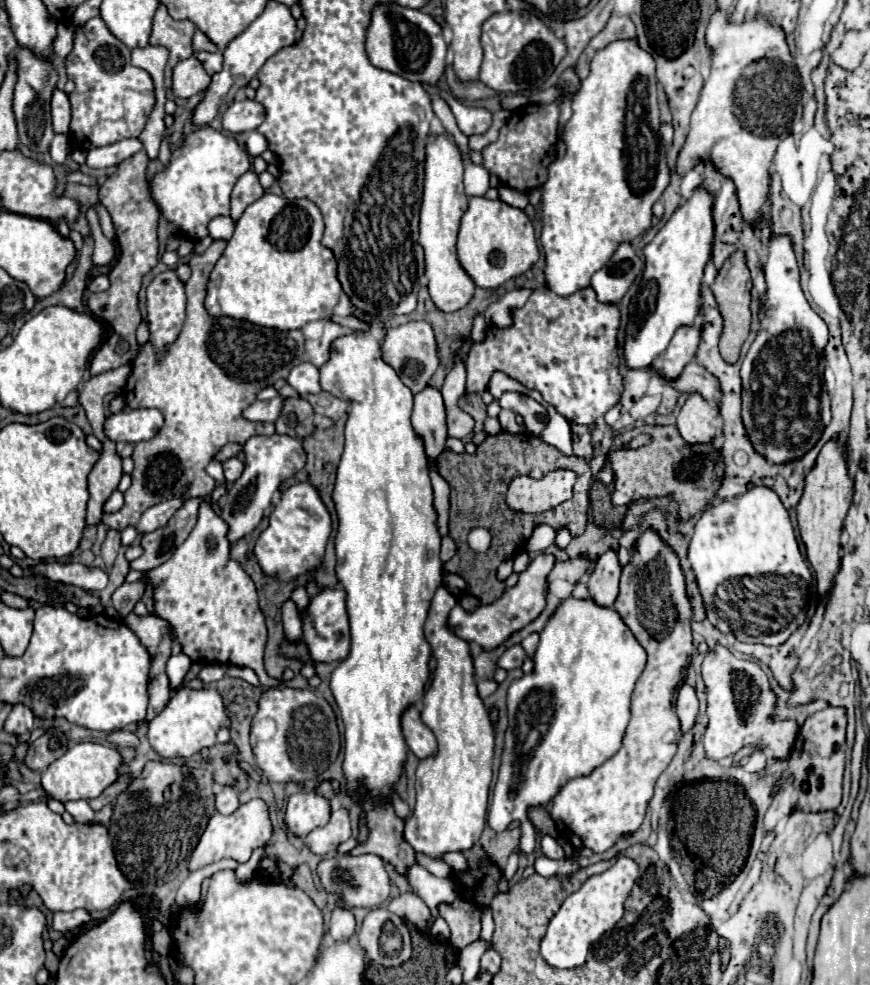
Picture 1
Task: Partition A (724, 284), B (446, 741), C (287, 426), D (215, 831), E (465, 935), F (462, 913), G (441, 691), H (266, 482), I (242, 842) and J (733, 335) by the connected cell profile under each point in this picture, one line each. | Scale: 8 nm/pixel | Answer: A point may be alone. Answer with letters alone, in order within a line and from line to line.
A J
B G
C
D I
E F
H

